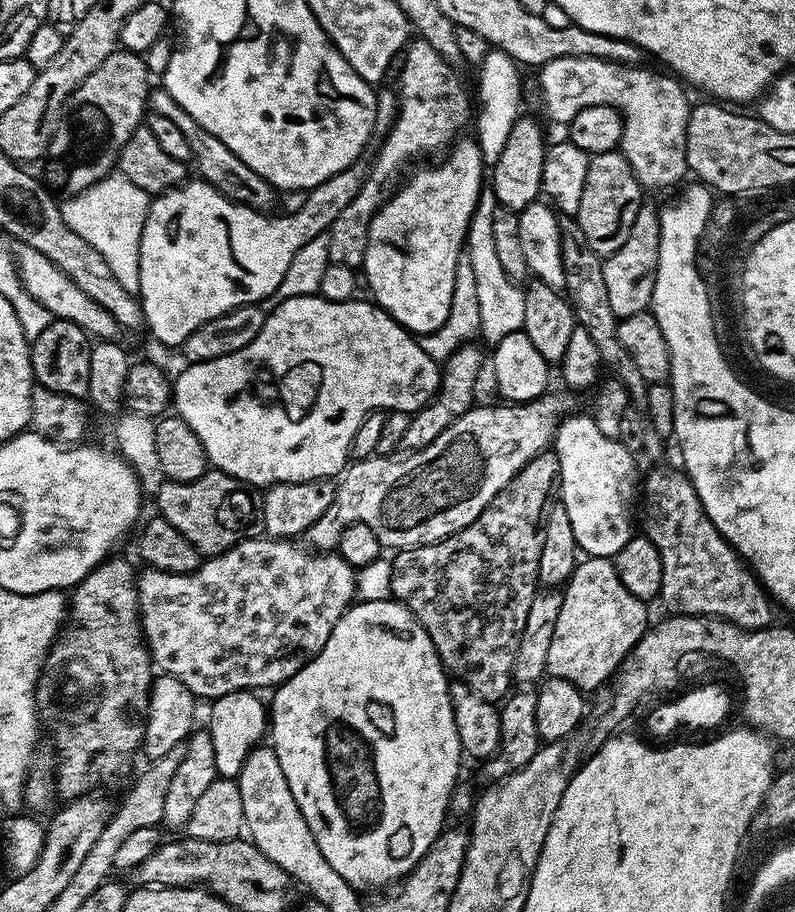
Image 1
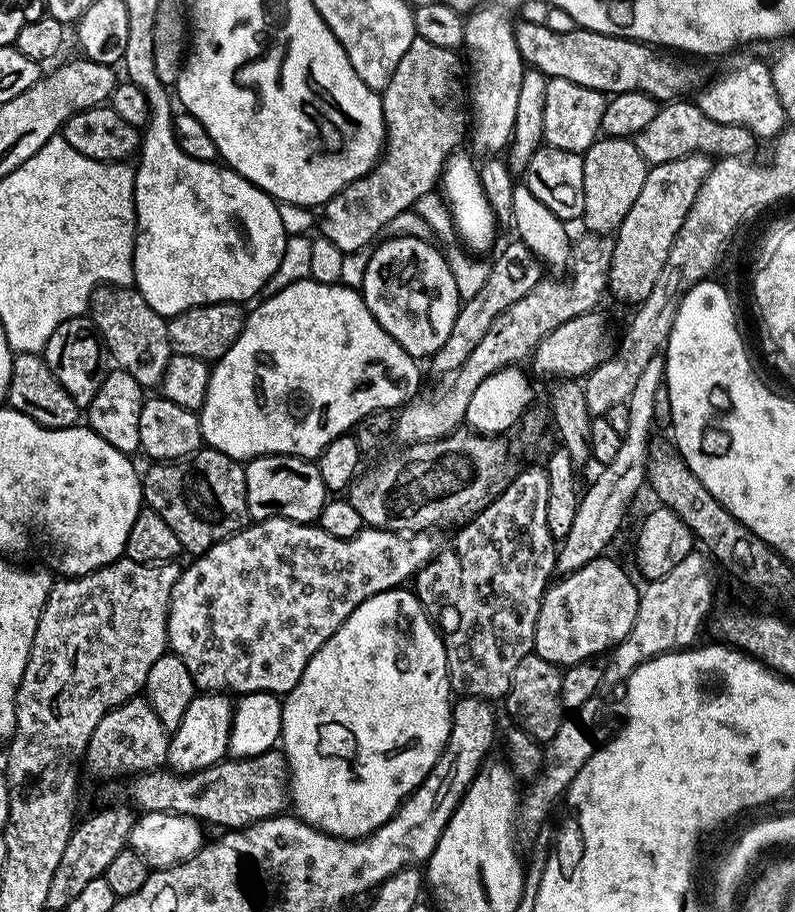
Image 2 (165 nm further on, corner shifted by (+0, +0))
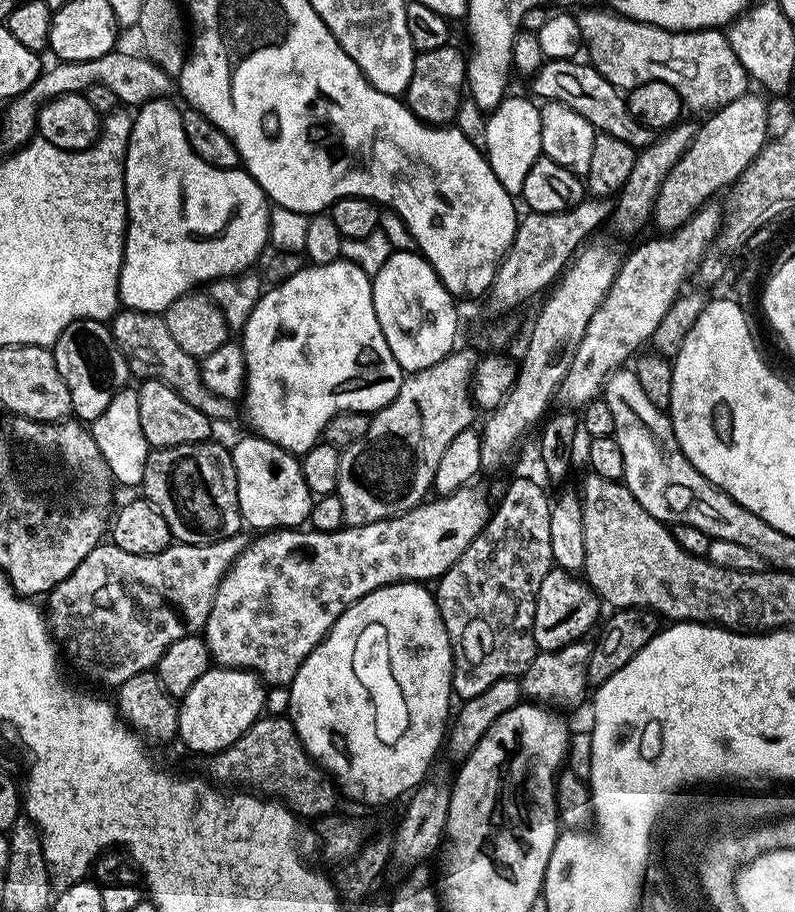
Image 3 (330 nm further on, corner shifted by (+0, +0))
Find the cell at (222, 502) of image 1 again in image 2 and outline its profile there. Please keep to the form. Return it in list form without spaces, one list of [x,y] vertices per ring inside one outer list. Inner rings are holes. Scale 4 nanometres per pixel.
[[[207,446],[201,447],[199,452],[189,456],[187,460],[175,462],[152,462],[147,465],[148,473],[142,476],[142,500],[149,508],[153,508],[158,518],[166,521],[166,526],[174,530],[181,549],[185,553],[199,554],[210,550],[218,542],[230,538],[236,532],[248,527],[250,517],[246,502],[246,474],[241,461],[230,458],[218,450]]]

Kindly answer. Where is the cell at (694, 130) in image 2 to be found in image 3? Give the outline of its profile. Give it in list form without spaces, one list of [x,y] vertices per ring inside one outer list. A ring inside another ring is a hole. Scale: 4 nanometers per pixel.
[[[576,58],[545,59],[536,75],[531,77],[531,95],[544,102],[556,100],[559,104],[570,106],[570,110],[582,114],[582,118],[586,118],[586,122],[590,122],[597,133],[618,138],[618,142],[626,142],[637,150],[645,148],[654,139],[653,129],[642,126],[632,117],[625,93],[621,89],[606,82],[606,78],[602,78],[602,74],[598,74],[598,70],[591,63],[579,64],[578,61]]]

